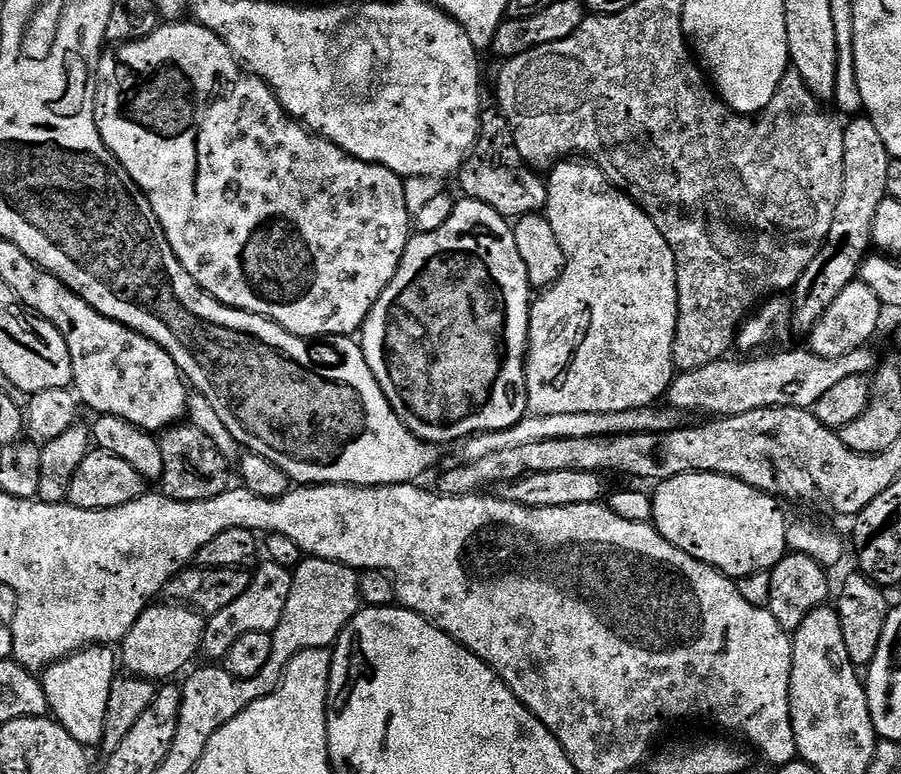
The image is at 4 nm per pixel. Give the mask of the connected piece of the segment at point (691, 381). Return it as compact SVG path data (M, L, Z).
M865 346L858 350L850 350L850 354L842 354L834 358L822 358L810 350L804 350L804 352L776 352L773 356L757 355L755 358L740 358L744 360L732 360L733 358L715 360L698 370L680 372L668 387L666 400L673 408L681 410L701 408L702 411L708 412L704 414L711 414L716 418L746 414L750 410L759 408L807 408L812 410L815 409L818 398L822 398L822 394L829 392L837 382L842 382L845 378L869 375L868 371L876 364L876 356L870 349L871 347Z

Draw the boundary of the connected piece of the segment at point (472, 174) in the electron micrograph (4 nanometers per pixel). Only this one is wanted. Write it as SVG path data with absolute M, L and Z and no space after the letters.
M499 110L481 111L480 133L476 139L476 145L464 160L458 173L460 188L469 200L477 200L486 206L493 208L497 214L505 218L519 218L529 216L535 212L543 213L548 207L548 186L545 177L537 169L525 164L522 154L518 154L518 146L514 142L512 127L508 125L508 119Z

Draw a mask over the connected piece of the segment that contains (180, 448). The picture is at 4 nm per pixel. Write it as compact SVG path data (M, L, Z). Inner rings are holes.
M181 422L165 431L159 437L162 446L162 485L163 495L178 502L202 502L210 498L218 498L230 487L228 468L230 461L224 457L222 450L214 446L213 440L198 426L191 422Z

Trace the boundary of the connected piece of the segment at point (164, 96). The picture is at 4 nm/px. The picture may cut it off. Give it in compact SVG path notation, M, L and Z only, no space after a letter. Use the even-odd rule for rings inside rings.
M164 22L146 38L129 44L105 47L100 64L94 69L96 125L102 142L118 158L118 162L134 178L148 196L150 206L186 274L198 282L218 302L255 316L265 316L290 334L305 338L352 336L363 328L370 310L382 298L382 290L390 286L402 254L410 239L410 217L406 210L404 180L380 164L362 162L346 154L336 144L308 131L280 105L278 98L259 76L242 70L236 55L210 30L195 22Z

